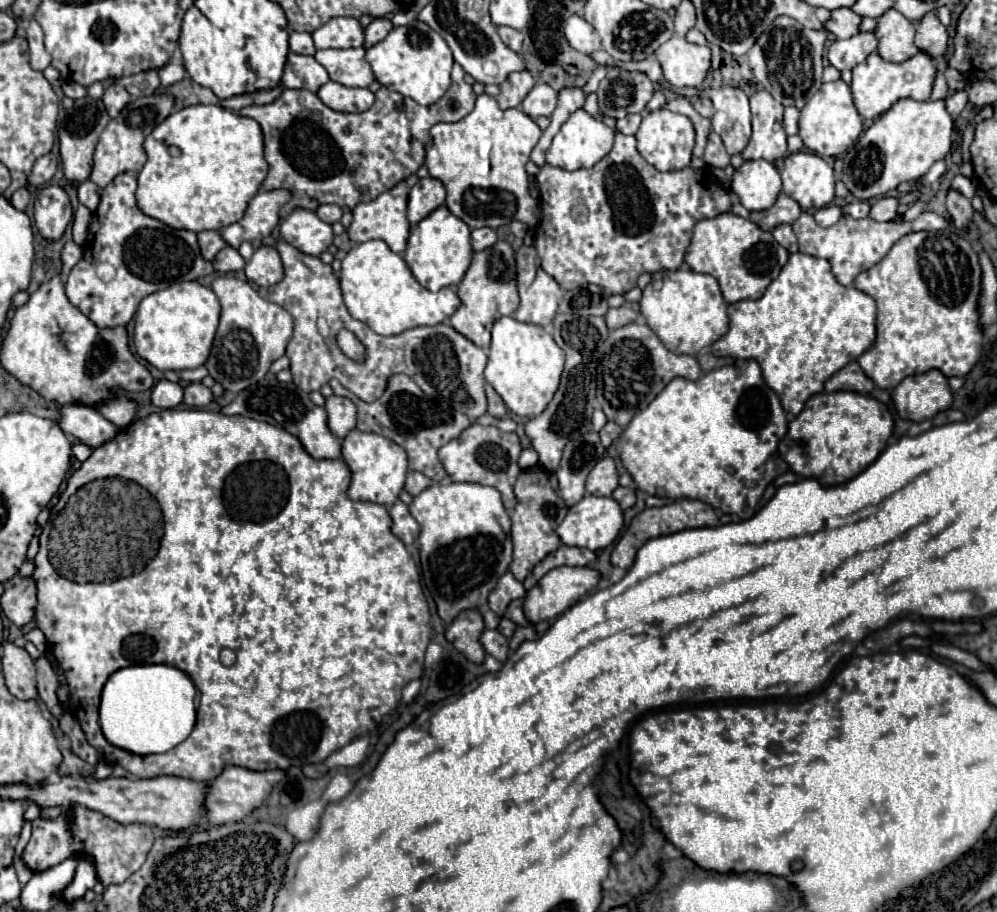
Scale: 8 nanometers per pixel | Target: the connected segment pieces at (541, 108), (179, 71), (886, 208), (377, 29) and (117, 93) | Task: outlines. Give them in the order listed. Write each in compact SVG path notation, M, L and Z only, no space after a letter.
M535 85L531 89L531 93L527 93L527 97L523 99L521 109L533 119L537 119L541 115L551 117L553 109L555 109L555 91L549 85Z
M179 61L167 63L165 67L159 69L159 77L161 77L161 87L169 87L169 85L173 85L185 77L185 67Z
M881 197L871 205L871 219L875 221L893 221L897 219L897 207L899 207L899 197Z
M375 17L365 29L365 47L371 47L371 45L383 41L391 29L393 29L393 23L389 19Z
M113 83L105 89L105 95L103 95L103 103L105 103L105 109L109 113L109 117L117 117L119 111L129 103L129 93L125 91L125 87Z

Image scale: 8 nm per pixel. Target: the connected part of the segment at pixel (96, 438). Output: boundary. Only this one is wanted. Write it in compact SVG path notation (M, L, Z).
M67 405L63 407L63 415L61 415L61 427L63 431L75 435L77 439L81 439L83 443L87 443L89 447L97 449L103 443L111 441L117 433L117 427L107 421L105 417L101 417L97 411L77 411L73 407L81 407L81 405Z

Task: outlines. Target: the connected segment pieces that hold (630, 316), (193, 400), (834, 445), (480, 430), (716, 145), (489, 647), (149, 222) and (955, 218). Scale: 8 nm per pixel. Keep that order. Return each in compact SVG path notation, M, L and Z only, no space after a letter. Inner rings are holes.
M623 305L623 307L609 307L607 315L605 315L605 321L607 321L607 327L609 329L617 329L617 327L623 327L623 325L629 325L629 323L635 323L639 319L637 311L633 311L629 305Z
M189 383L185 387L185 403L189 407L205 407L213 399L213 393L203 383Z
M853 391L813 395L803 411L789 423L779 455L801 477L819 479L823 485L841 485L867 469L885 449L893 431L893 417L881 401Z
M473 423L467 427L457 439L447 443L445 447L439 449L439 459L449 475L451 481L469 481L469 483L479 483L479 485L491 485L495 487L501 497L505 509L511 513L517 499L513 493L513 485L517 475L521 473L517 459L521 455L521 445L519 437L515 433L505 433L499 427L483 427L479 423Z
M711 131L709 137L707 137L707 147L705 147L703 161L707 165L719 167L719 169L725 169L729 165L729 153L725 151L723 141L721 141L721 137L715 131Z
M485 629L483 635L481 635L481 645L483 645L485 653L493 655L497 661L501 661L501 663L507 661L509 643L507 643L507 639L505 639L497 629L493 629L493 631Z
M133 173L117 175L103 189L101 203L89 223L85 255L71 269L65 287L71 303L79 307L79 311L85 313L97 327L127 325L145 295L173 283L195 281L213 273L211 261L201 257L197 233L173 229L145 215L135 203L135 189L137 177ZM101 263L109 263L115 269L115 275L109 281L103 281L97 275L97 267Z
M949 189L949 193L947 193L947 211L949 211L951 221L957 229L965 229L973 217L973 213L975 213L971 207L971 199L963 197L955 189Z

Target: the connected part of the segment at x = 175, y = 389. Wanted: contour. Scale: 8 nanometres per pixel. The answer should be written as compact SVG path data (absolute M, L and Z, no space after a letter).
M161 379L151 391L151 401L161 409L173 409L183 401L183 387L179 383Z

